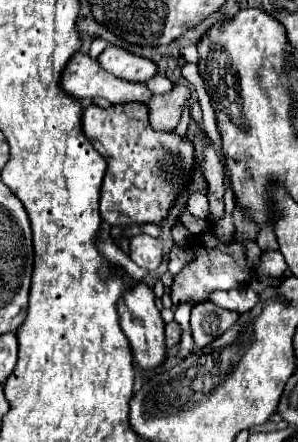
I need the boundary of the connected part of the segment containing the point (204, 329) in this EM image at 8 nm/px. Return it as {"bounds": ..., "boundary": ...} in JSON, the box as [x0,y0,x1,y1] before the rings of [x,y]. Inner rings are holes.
{"bounds":[191,302,239,348],"boundary":[[[213,302],[197,304],[191,310],[191,332],[193,340],[199,348],[213,342],[217,336],[221,336],[225,330],[229,330],[237,322],[239,314],[219,308]]]}

